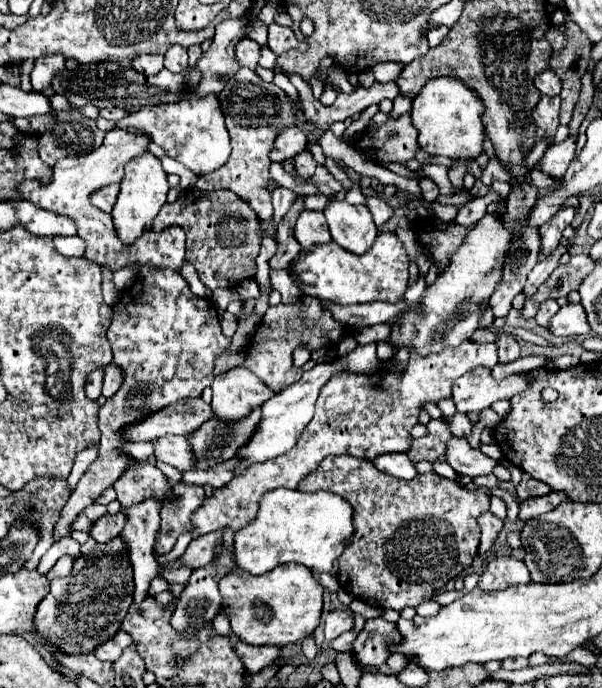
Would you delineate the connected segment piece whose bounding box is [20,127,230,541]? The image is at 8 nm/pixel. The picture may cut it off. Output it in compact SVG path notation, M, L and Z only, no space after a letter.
M114 127L106 133L104 143L96 151L82 157L60 159L60 163L54 167L52 181L46 187L40 187L40 183L22 183L20 187L24 199L36 203L38 207L46 207L48 211L68 215L76 221L78 235L86 241L84 257L104 265L110 273L116 273L118 269L132 269L136 275L132 287L122 291L118 303L112 307L114 319L108 329L108 341L114 351L114 365L122 369L124 381L120 389L100 407L98 425L102 437L98 457L82 475L68 503L60 511L60 519L54 529L54 541L70 535L72 521L92 501L96 501L104 489L112 487L134 461L122 449L128 445L124 429L144 421L152 413L180 399L200 397L202 389L214 381L216 359L230 345L230 339L222 335L220 317L214 303L194 295L186 279L180 275L180 269L186 263L186 235L182 227L170 225L162 231L148 229L138 241L124 245L118 239L112 215L96 209L90 203L90 193L108 183L120 183L124 177L124 165L136 155L146 153L148 145L150 135L136 135L128 129Z

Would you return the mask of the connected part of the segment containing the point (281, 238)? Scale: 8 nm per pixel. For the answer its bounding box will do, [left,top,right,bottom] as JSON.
[268,195,306,271]

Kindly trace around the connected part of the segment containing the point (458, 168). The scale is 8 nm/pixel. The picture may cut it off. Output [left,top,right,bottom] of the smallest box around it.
[448,161,466,193]

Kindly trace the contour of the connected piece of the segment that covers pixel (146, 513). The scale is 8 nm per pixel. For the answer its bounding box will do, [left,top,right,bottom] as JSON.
[120,503,160,605]

